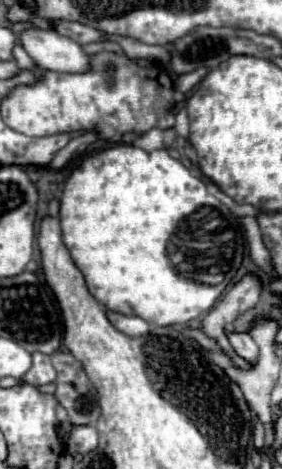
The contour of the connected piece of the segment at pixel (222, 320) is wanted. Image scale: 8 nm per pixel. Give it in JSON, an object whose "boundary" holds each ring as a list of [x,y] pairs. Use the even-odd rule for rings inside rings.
{"boundary":[[[244,274],[242,280],[236,282],[236,284],[228,290],[228,294],[222,296],[222,300],[220,300],[220,302],[206,314],[206,318],[202,320],[204,332],[206,332],[210,338],[218,340],[218,344],[230,354],[230,358],[234,360],[236,366],[246,368],[246,370],[250,368],[250,364],[248,364],[246,360],[238,358],[238,356],[232,352],[224,328],[226,328],[230,322],[234,322],[242,312],[254,308],[256,302],[260,300],[260,296],[262,296],[262,282],[260,282],[260,278],[258,278],[256,274]]]}

